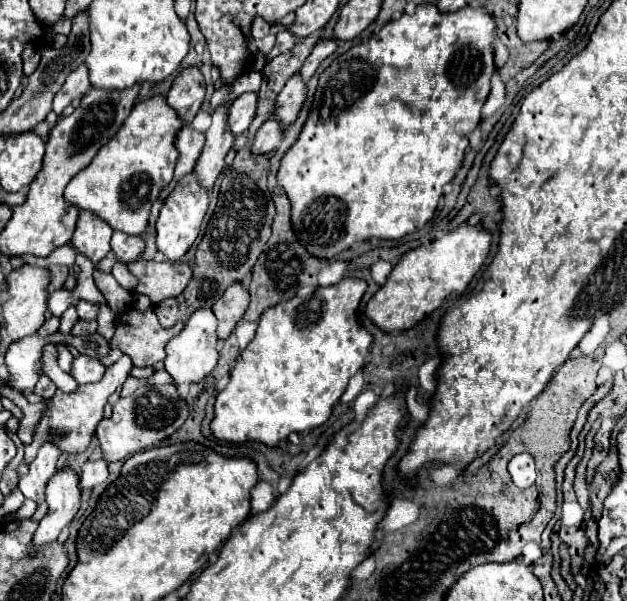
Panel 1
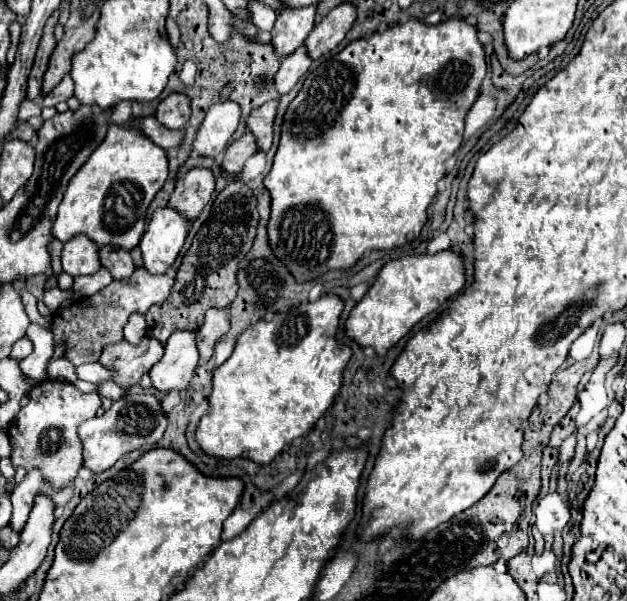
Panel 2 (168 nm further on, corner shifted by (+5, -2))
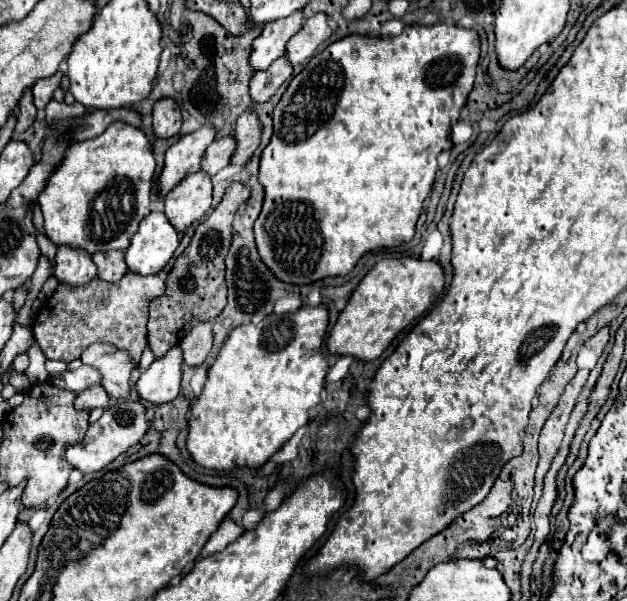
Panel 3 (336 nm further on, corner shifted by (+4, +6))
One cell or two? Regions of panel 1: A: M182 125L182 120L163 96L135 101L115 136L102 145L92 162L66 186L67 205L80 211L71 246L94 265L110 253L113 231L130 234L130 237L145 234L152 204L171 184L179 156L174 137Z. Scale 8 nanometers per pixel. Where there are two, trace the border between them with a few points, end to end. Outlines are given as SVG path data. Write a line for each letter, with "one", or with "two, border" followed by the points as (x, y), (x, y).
A: two, border (80, 212), (93, 213), (112, 231)

